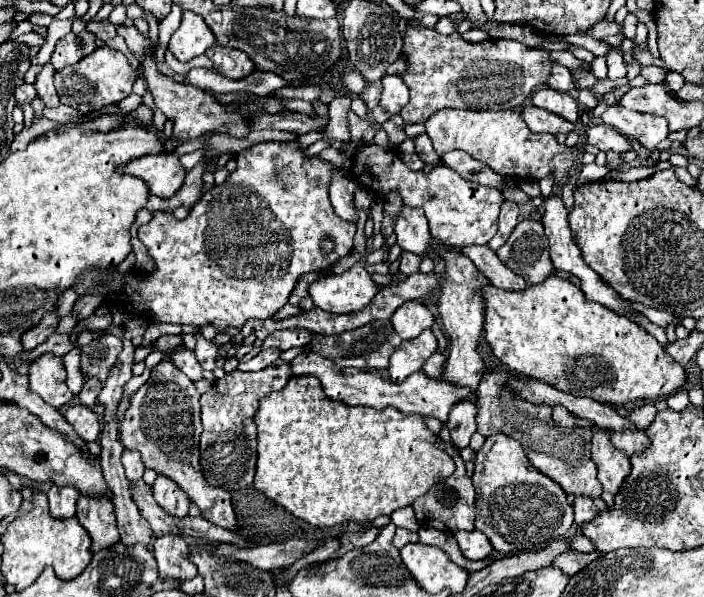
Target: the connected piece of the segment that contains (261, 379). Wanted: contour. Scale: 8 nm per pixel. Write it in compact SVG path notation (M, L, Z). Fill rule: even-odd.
M277 359L257 373L227 373L223 379L215 381L205 395L201 395L201 467L205 479L211 485L235 491L253 483L257 461L257 427L253 417L257 413L259 399L269 395L271 391L283 389L291 375L291 363Z

